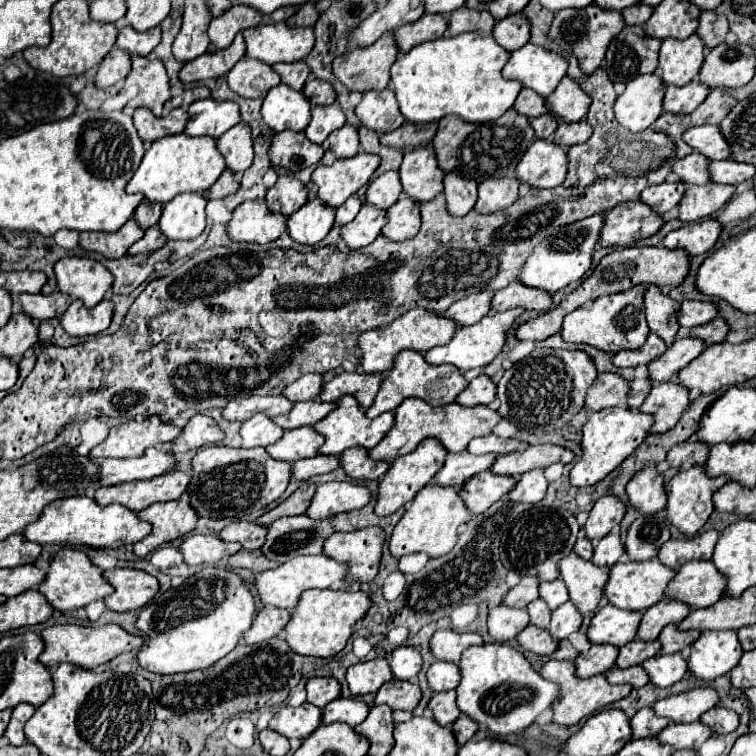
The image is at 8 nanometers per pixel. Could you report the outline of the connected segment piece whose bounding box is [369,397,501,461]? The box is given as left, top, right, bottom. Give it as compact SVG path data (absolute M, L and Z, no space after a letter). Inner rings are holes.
M415 397L405 399L395 409L393 429L385 435L385 439L381 439L381 443L377 447L373 447L369 451L369 455L371 455L371 459L395 461L397 457L401 457L405 453L411 453L419 445L419 441L423 441L425 437L437 437L447 451L461 453L461 451L467 449L471 439L489 435L499 421L501 421L501 415L497 411L493 411L491 407L485 407L485 405L463 407L463 405L457 405L457 403L449 403L449 405L443 405L443 407L431 407L429 403L425 403L421 399L415 399Z

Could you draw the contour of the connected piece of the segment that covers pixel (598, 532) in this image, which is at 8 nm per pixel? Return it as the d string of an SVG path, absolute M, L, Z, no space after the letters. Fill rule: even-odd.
M613 495L601 497L599 501L595 501L593 509L589 511L589 519L585 523L587 539L593 543L603 539L605 535L611 533L613 527L621 523L623 515L625 515L625 505L617 497Z

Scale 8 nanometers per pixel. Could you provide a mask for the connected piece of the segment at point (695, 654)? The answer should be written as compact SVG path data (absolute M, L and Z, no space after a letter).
M703 631L687 657L687 679L713 681L729 673L743 651L735 631Z

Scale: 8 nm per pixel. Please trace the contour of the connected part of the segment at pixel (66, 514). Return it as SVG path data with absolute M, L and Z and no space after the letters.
M69 497L59 499L45 507L43 515L27 525L25 537L39 545L87 545L87 547L121 547L121 545L133 545L147 537L151 533L151 525L141 521L137 513L131 509L115 503L109 507L101 507L91 497Z

